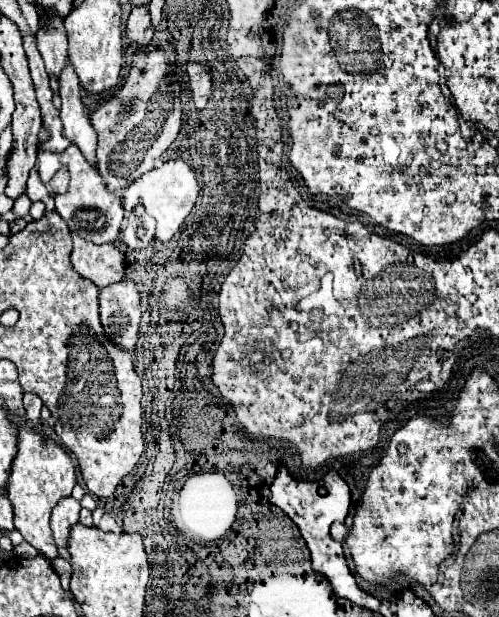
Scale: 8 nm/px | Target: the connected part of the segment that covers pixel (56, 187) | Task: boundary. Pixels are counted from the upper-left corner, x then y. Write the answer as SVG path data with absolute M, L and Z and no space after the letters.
M62 167L57 171L57 174L51 178L49 186L51 186L51 190L53 190L55 194L63 194L63 192L67 192L69 181L70 177L67 167Z

